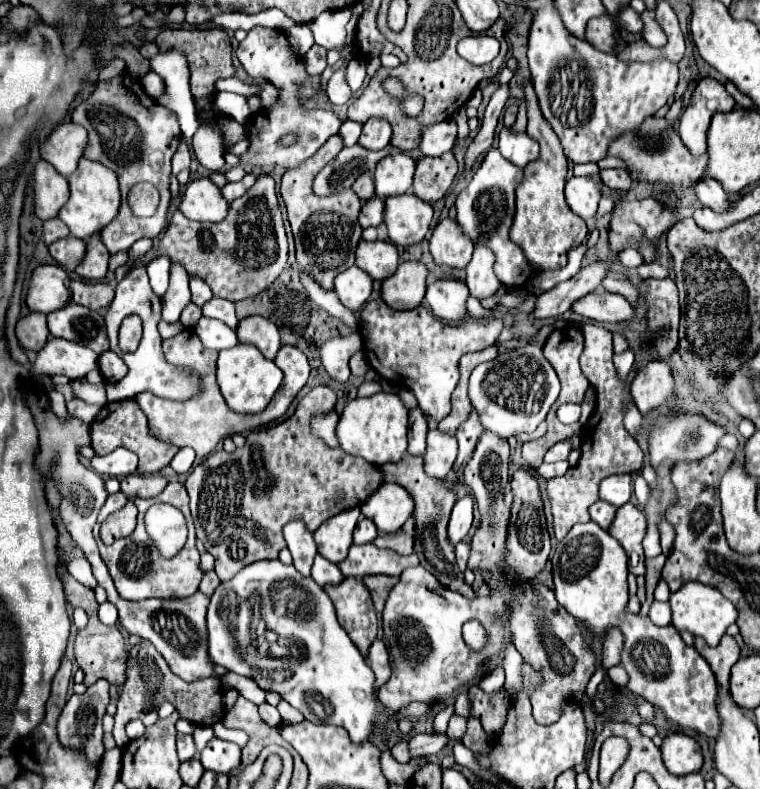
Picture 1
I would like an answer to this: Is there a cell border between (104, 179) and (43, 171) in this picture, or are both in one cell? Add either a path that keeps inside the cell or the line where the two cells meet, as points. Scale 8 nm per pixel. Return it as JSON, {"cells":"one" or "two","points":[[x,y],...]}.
{"cells":"two","points":[[57,217],[58,212],[66,205],[66,202],[68,202],[70,197],[68,179]]}

